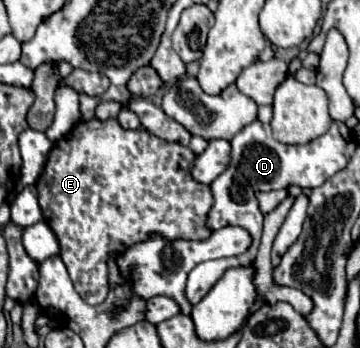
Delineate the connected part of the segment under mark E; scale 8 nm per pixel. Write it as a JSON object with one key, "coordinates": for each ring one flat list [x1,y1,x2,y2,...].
{"coordinates":[[89,119,89,121,81,121,77,123,71,133,67,133,63,139,59,139,55,145,53,145,53,151,47,159,47,165,45,165,45,171,43,175,39,177,37,181,37,191,39,191,39,205,41,205,41,211,43,211,43,217,47,221,47,225,53,229,59,245,61,245,61,259,69,271,69,277,75,285,75,291,83,297,83,301,87,301,89,305,99,305,105,301,105,267,107,267,107,259,109,259,109,253,111,251,117,251,117,253,123,253,127,247,143,241,149,233,159,233,167,239,207,239,209,237,209,229,205,227,205,219,207,219,207,213,213,205,213,195,211,195,211,189,209,185,203,185,199,181,195,181,191,177,191,165,195,161,195,153,185,147,185,145,179,145,179,143,169,143,169,141,163,141,151,133,147,133,145,129,135,129,135,131,129,131,129,129,123,129,119,125,119,121,99,121,99,119]]}

